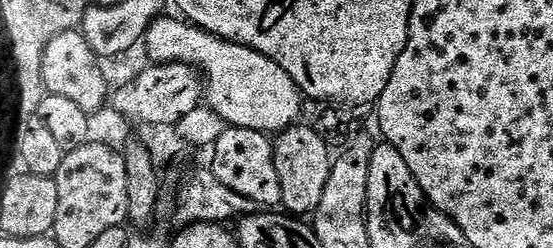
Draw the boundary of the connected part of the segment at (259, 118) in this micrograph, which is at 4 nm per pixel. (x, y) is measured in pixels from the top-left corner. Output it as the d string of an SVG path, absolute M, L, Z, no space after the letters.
M161 16L147 29L141 39L142 48L147 49L152 63L184 62L198 68L201 74L203 69L207 77L205 102L221 123L231 128L278 132L296 121L301 95L291 83L291 77L276 62L270 62L248 46L238 46L235 42L208 34L186 20L167 17Z

